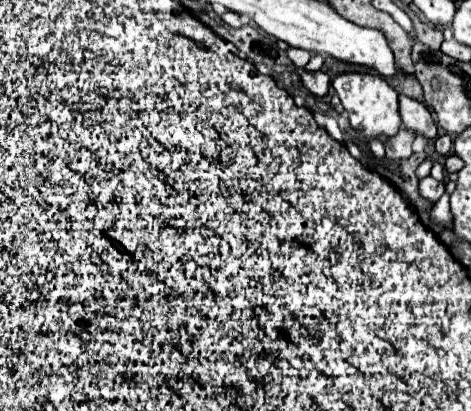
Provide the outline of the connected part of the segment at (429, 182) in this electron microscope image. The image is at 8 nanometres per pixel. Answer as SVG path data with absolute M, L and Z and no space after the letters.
M427 176L427 178L423 178L423 180L419 182L419 194L421 194L427 202L431 202L431 204L435 204L435 202L443 196L443 192L445 192L445 186L443 186L441 182L433 180L431 176Z

